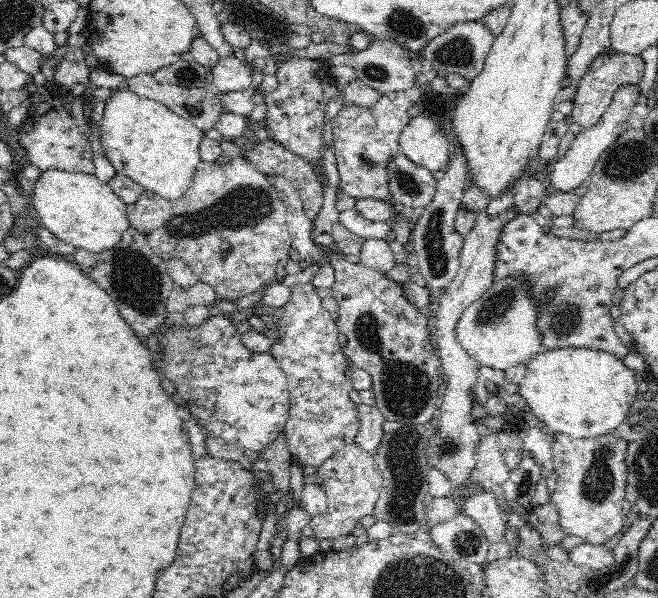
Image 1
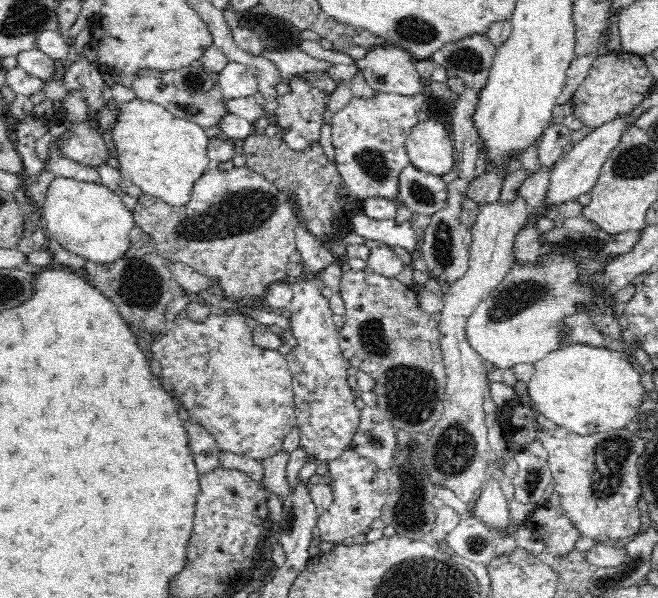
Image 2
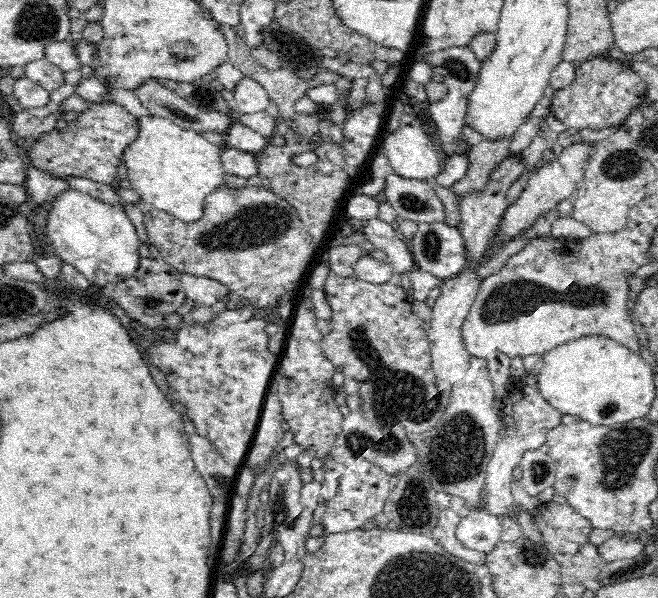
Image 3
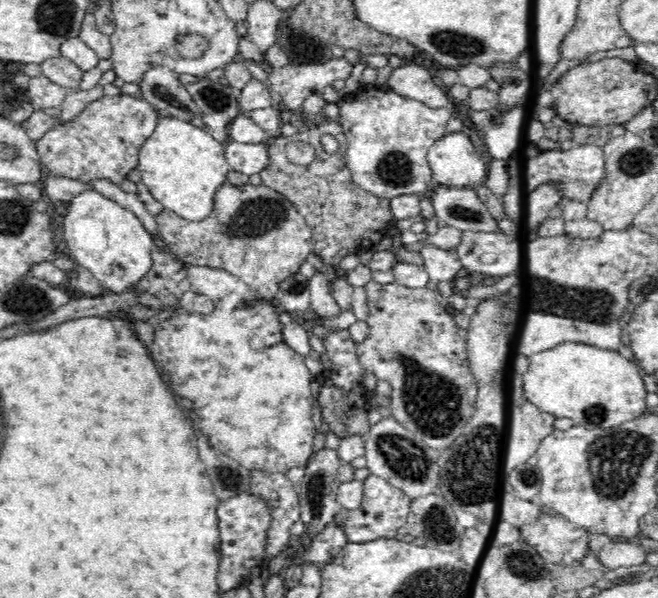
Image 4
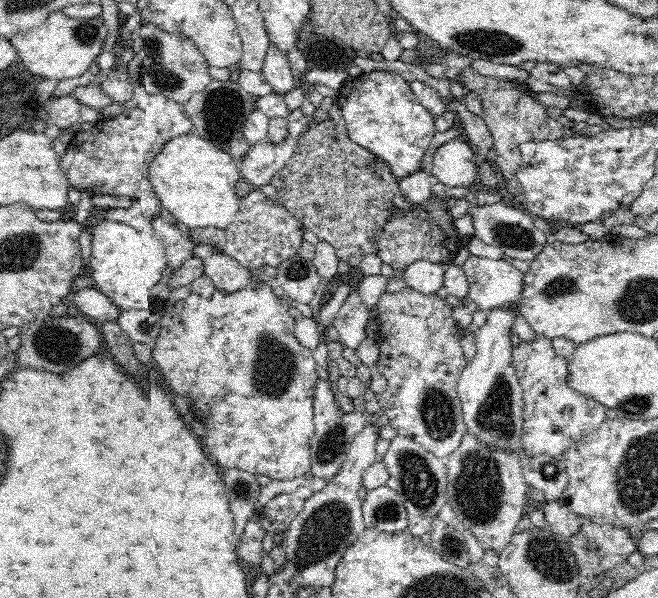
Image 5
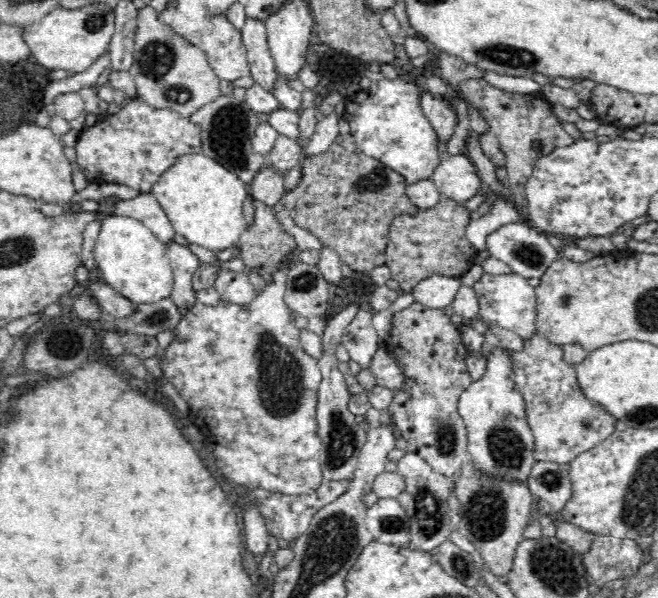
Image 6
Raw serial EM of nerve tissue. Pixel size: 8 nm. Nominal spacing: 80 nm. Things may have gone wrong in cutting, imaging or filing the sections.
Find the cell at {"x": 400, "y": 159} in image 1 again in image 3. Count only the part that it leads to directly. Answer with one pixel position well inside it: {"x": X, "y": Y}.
{"x": 414, "y": 200}

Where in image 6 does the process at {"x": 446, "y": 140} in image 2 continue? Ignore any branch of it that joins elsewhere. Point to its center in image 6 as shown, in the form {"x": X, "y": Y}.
{"x": 456, "y": 178}

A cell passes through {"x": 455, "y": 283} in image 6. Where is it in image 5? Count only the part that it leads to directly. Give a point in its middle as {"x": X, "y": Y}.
{"x": 427, "y": 277}

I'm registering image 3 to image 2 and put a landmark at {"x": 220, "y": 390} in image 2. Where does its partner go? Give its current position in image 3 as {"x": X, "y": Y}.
{"x": 225, "y": 399}

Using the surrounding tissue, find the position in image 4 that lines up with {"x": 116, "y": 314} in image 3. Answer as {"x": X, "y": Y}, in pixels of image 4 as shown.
{"x": 120, "y": 307}

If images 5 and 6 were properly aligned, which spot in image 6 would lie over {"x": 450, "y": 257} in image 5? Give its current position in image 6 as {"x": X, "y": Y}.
{"x": 451, "y": 267}

